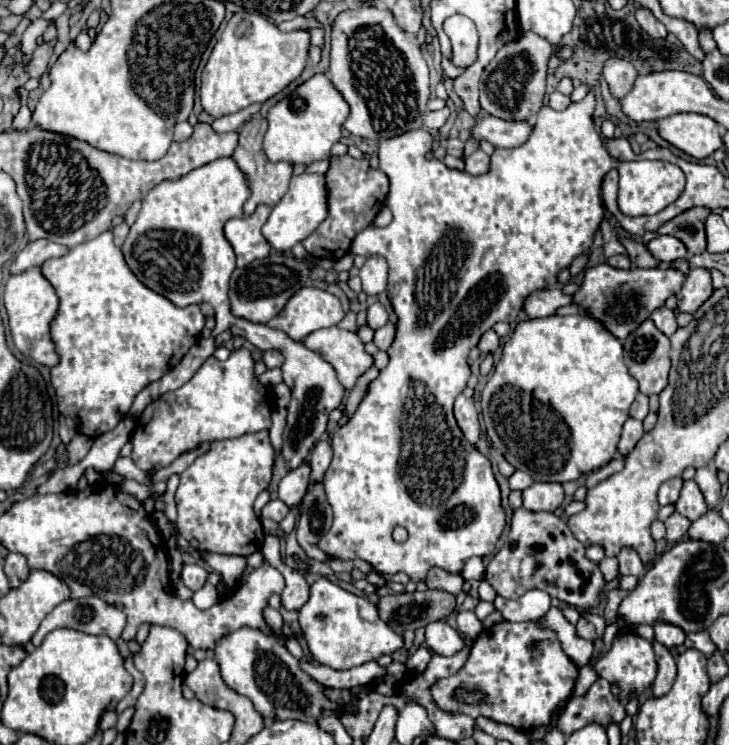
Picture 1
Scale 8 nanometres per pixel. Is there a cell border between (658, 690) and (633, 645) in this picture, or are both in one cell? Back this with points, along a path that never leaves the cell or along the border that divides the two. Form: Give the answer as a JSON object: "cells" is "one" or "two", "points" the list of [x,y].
{"cells":"two","points":[[649,690],[657,676],[657,664],[655,659],[653,642]]}

